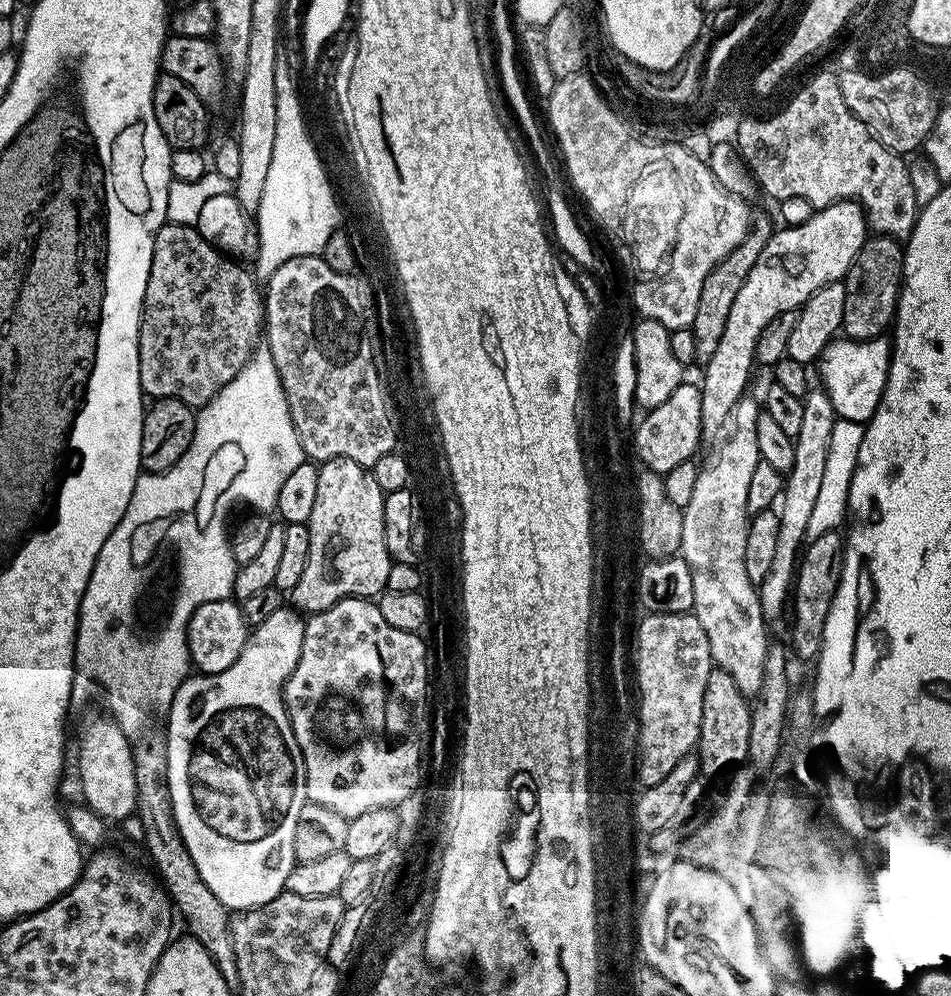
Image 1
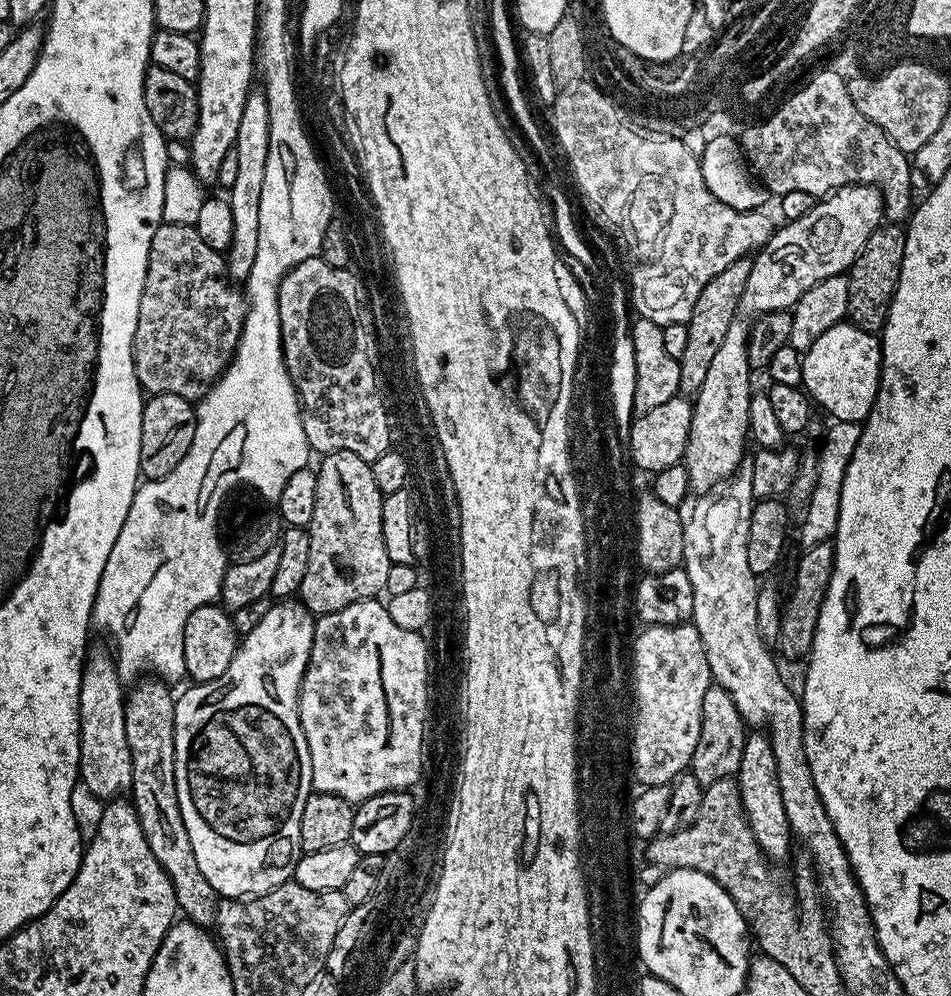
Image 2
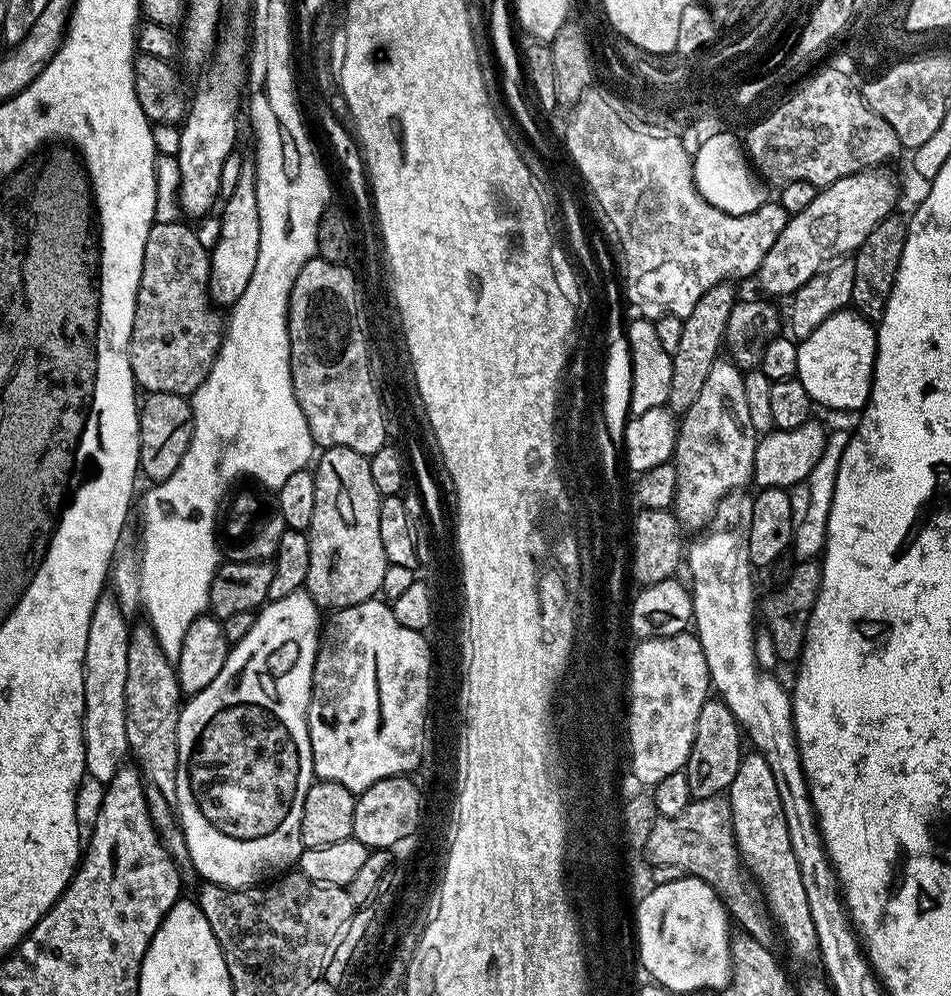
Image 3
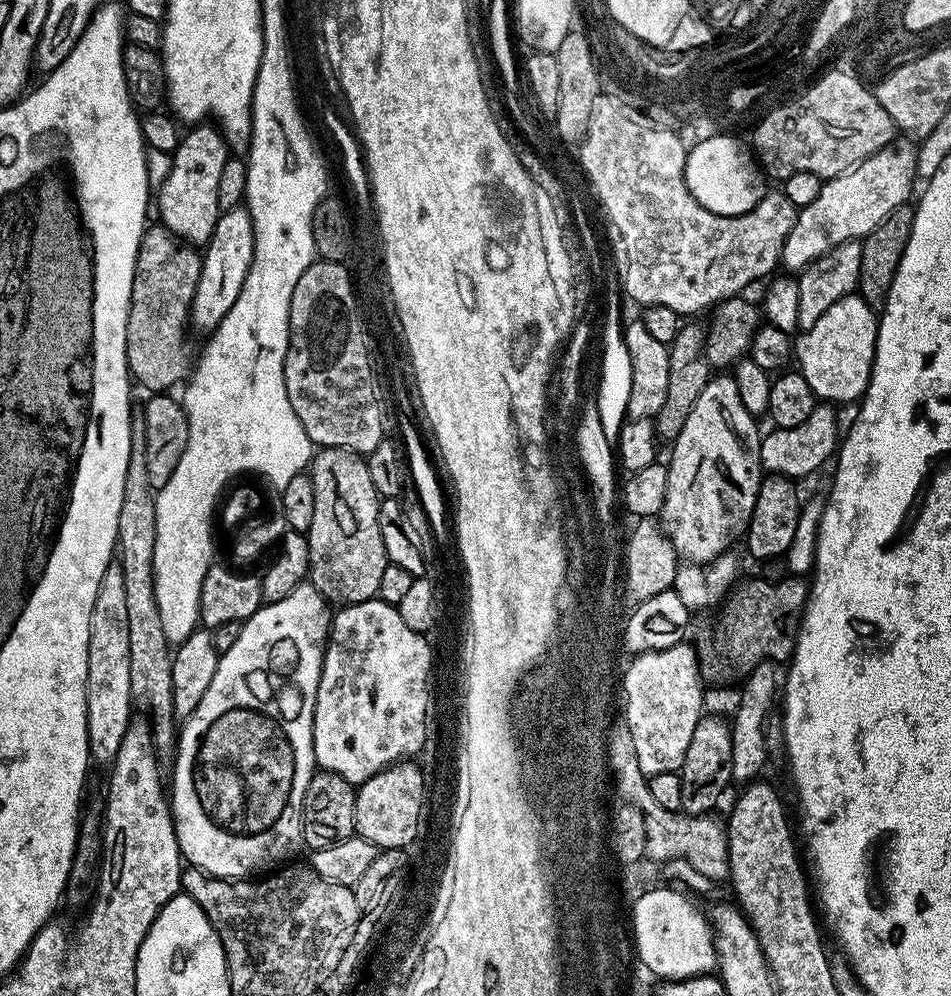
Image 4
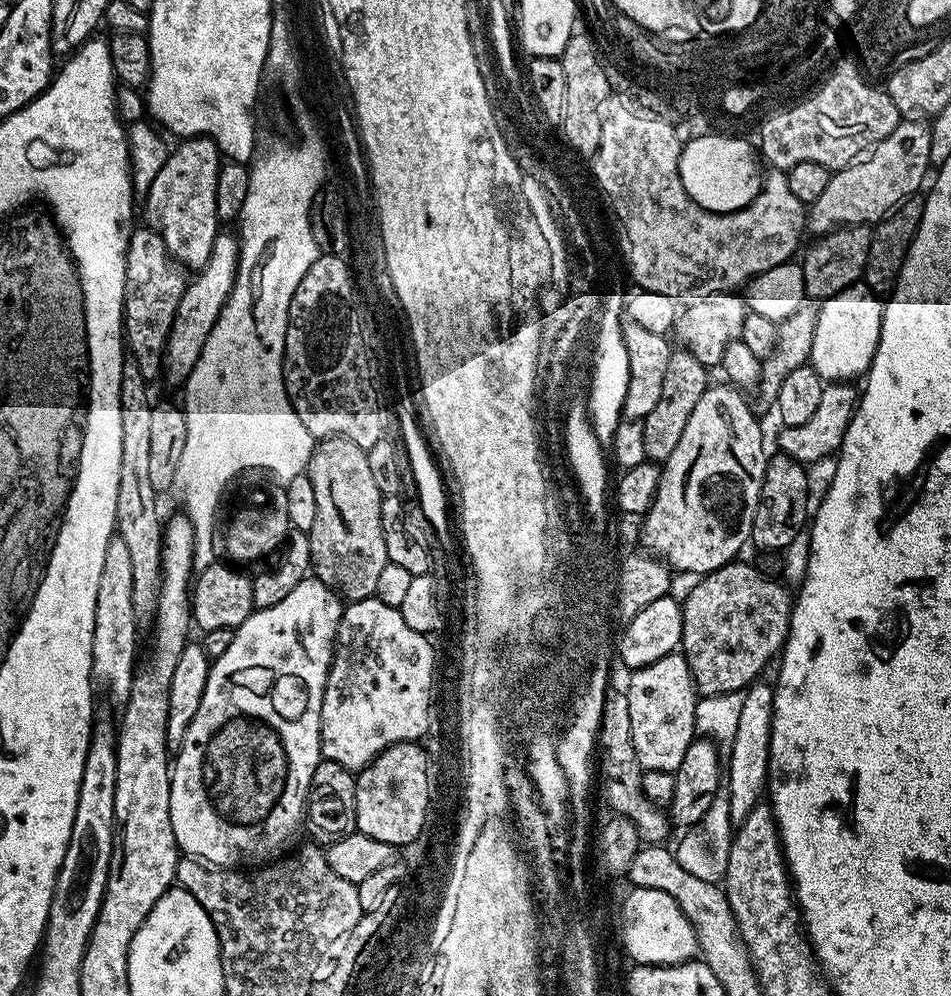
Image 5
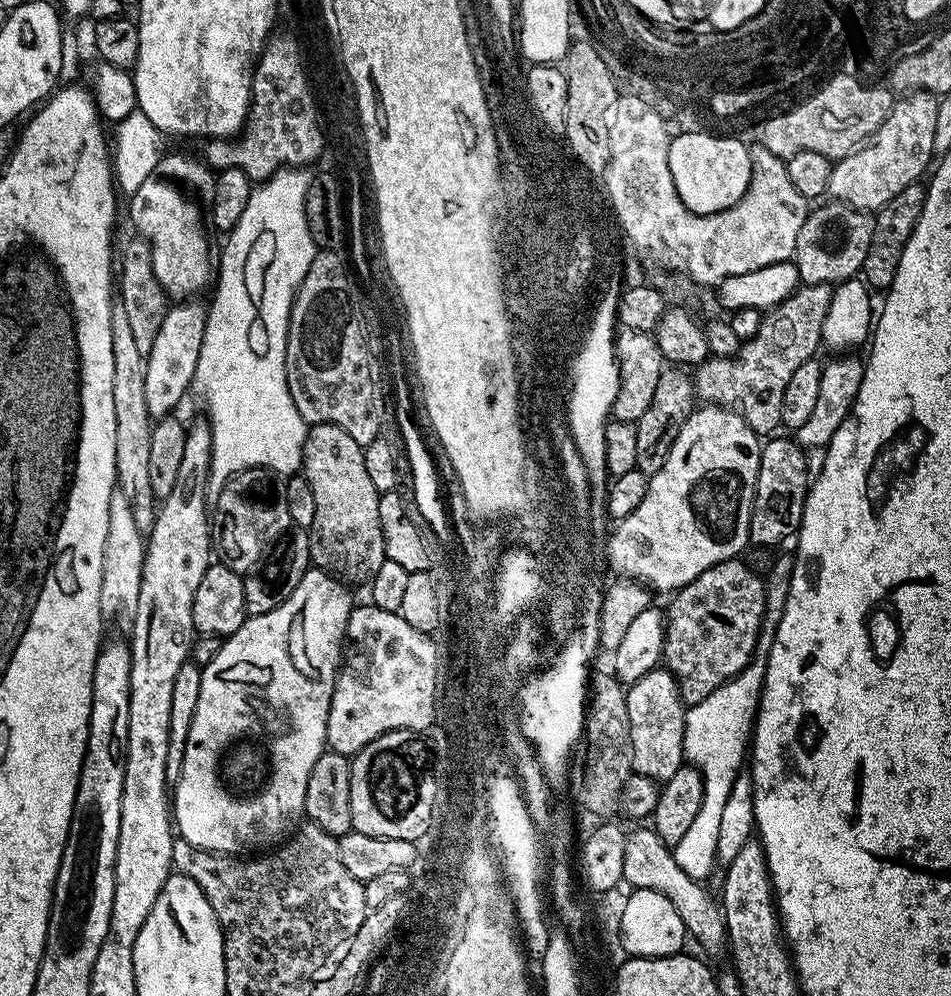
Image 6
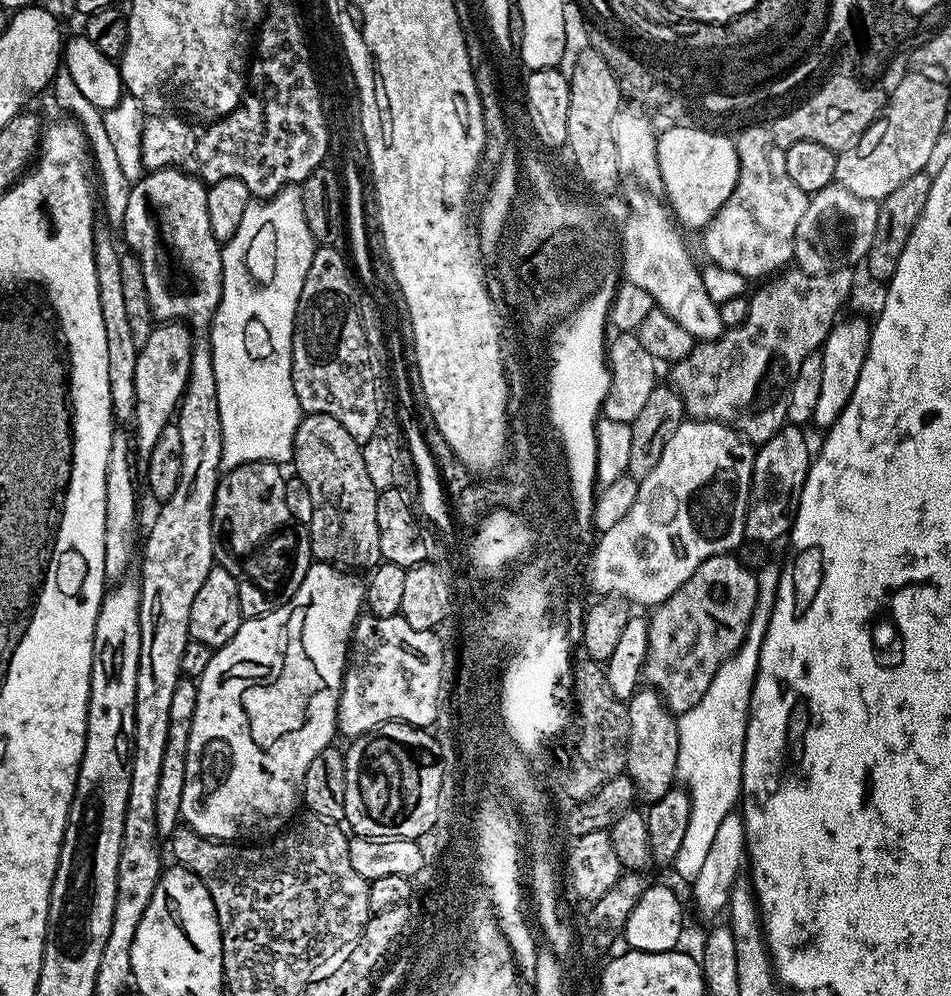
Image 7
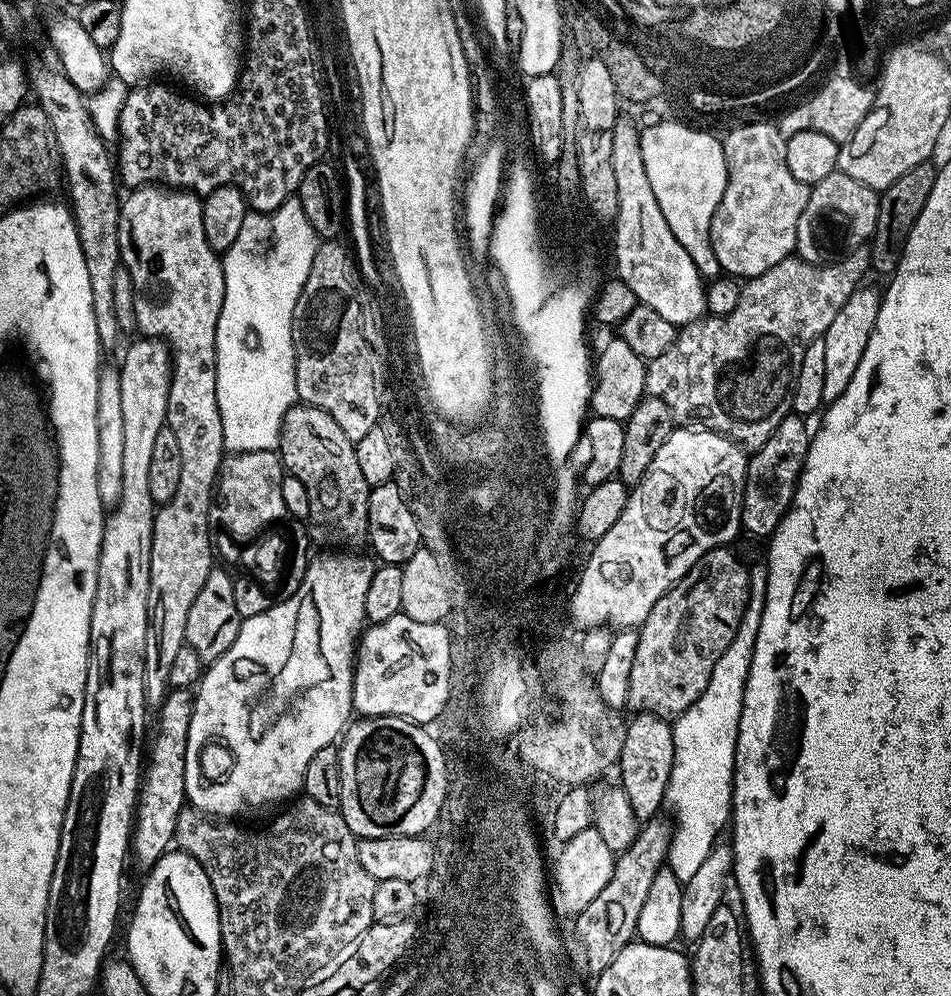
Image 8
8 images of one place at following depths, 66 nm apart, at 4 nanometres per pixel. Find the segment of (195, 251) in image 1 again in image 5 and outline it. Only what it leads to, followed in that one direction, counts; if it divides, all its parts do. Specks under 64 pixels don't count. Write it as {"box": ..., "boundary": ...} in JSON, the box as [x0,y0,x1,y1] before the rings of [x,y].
{"box":[123,226,190,382],"boundary":[[[151,226],[143,227],[128,236],[128,253],[124,255],[126,258],[126,282],[124,283],[123,325],[126,348],[131,359],[135,360],[142,370],[145,380],[152,382],[155,381],[155,376],[159,377],[161,375],[164,348],[168,344],[168,335],[176,317],[178,302],[190,280],[189,277],[184,277],[186,275],[185,269],[173,260],[170,253],[165,250],[162,238],[157,234],[156,229]]]}

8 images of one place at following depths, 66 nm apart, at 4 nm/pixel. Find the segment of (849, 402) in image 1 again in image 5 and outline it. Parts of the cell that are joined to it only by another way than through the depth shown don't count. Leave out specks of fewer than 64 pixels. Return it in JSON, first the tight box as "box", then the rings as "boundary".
{"box":[808,282,883,383],"boundary":[[[863,282],[851,284],[850,287],[846,287],[838,294],[819,303],[808,362],[810,367],[819,374],[821,380],[827,383],[852,382],[855,381],[854,378],[863,377],[867,373],[880,341],[883,305],[883,301],[877,296],[877,293],[872,292]]]}

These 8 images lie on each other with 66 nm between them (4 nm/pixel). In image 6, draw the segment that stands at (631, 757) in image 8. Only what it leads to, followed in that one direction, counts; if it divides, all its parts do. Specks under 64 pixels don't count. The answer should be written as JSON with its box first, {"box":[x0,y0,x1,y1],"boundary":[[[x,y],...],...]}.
{"box":[626,666,686,782],"boundary":[[[657,666],[652,672],[647,672],[642,678],[638,678],[638,682],[634,682],[627,689],[626,695],[628,701],[626,702],[626,710],[630,710],[630,742],[632,743],[632,770],[637,776],[645,776],[657,782],[663,782],[674,778],[674,774],[685,763],[684,758],[684,714],[686,705],[680,698],[680,692],[676,689],[676,680],[673,678],[671,672],[665,670],[663,667]]]}

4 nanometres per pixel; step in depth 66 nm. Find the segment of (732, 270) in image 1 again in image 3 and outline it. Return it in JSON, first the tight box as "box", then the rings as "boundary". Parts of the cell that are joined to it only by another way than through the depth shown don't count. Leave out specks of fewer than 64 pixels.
{"box":[667,282,738,414],"boundary":[[[725,282],[710,286],[706,294],[695,304],[694,310],[683,317],[682,339],[678,342],[678,350],[672,353],[672,365],[674,375],[670,378],[670,398],[667,407],[673,413],[683,414],[688,411],[688,407],[702,394],[702,386],[706,378],[710,378],[710,366],[721,355],[725,347],[724,336],[728,332],[730,322],[730,310],[738,303],[735,283]]]}

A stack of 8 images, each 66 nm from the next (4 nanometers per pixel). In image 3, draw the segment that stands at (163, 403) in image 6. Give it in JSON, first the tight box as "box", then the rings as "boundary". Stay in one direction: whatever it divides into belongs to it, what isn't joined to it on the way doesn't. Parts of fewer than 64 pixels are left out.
{"box":[208,158,262,306],"boundary":[[[245,158],[242,162],[242,171],[238,174],[234,194],[223,197],[218,217],[221,233],[210,250],[212,269],[208,279],[208,294],[212,297],[213,304],[231,306],[238,302],[238,298],[242,298],[242,290],[246,290],[250,283],[250,274],[254,274],[254,265],[258,262],[258,242],[262,239],[262,222],[258,222],[255,159]]]}

